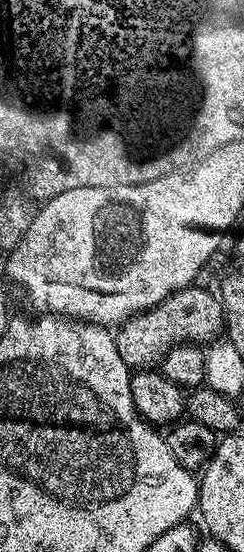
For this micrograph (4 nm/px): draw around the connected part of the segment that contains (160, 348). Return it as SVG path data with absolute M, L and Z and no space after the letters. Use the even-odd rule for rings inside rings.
M190 286L173 292L155 307L140 312L116 329L119 358L130 370L149 370L160 365L168 352L179 344L205 346L222 335L225 326L225 311L221 297L216 291Z

